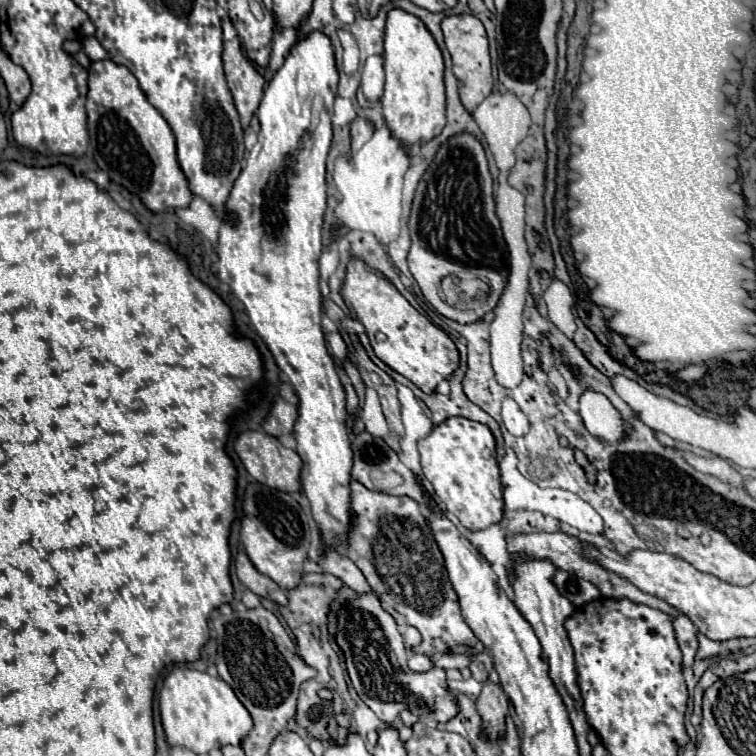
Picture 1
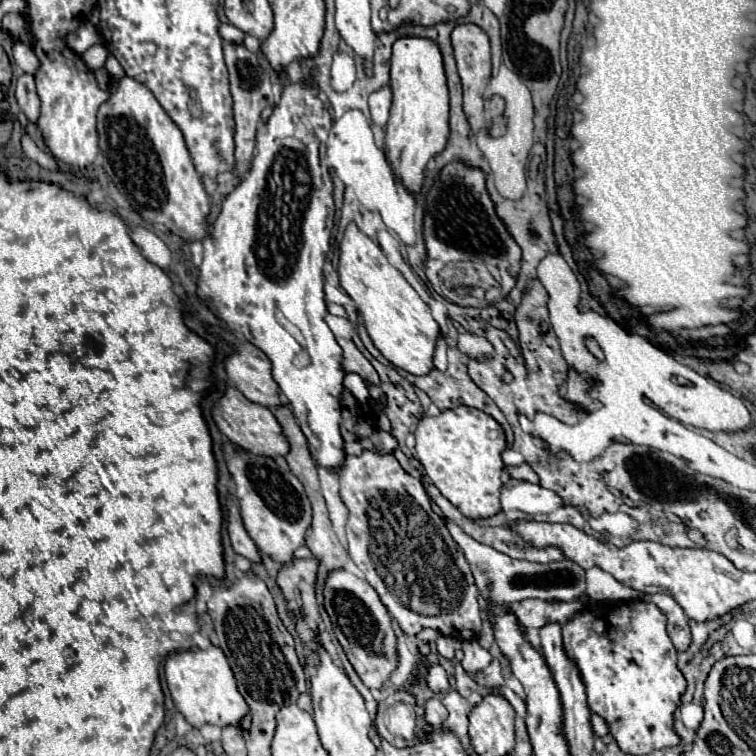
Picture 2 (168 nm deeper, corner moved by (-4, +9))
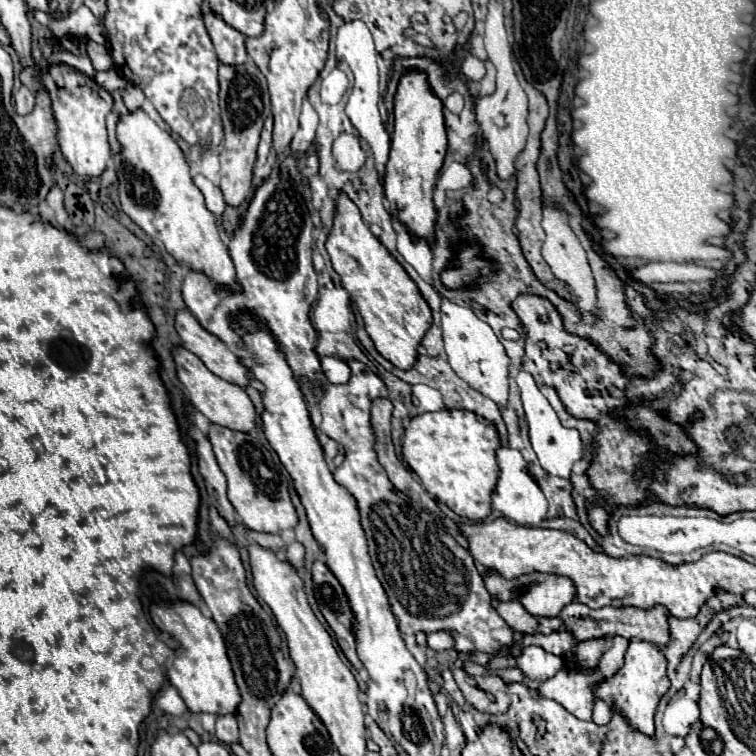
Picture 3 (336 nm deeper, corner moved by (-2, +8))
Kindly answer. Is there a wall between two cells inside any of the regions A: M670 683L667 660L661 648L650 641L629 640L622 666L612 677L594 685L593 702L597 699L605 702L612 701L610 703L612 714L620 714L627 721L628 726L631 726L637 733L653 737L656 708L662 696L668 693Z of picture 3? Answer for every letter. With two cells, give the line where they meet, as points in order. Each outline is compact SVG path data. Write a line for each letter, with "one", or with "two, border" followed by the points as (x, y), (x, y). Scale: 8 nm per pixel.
A: one

